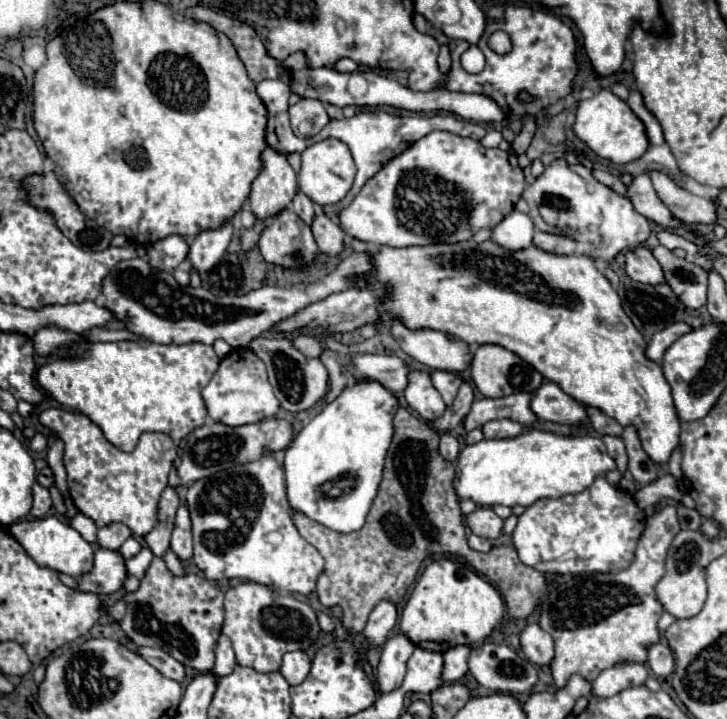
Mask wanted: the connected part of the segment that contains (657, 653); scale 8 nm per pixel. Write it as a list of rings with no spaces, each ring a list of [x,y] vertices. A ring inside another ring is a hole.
[[[653,644],[649,648],[649,656],[647,656],[647,664],[651,668],[651,672],[655,676],[669,676],[675,668],[675,660],[673,660],[673,652],[669,650],[669,646],[663,644]]]

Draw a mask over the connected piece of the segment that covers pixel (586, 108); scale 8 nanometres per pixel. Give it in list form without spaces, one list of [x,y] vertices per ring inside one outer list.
[[[601,90],[593,98],[579,102],[573,130],[577,138],[581,138],[597,156],[611,160],[613,164],[629,164],[639,160],[649,148],[649,138],[643,122],[631,112],[627,102],[615,96],[611,90]]]

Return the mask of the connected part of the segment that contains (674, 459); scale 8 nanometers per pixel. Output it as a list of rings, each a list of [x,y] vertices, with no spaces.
[[[677,448],[669,460],[669,474],[675,480],[681,480],[681,448]]]

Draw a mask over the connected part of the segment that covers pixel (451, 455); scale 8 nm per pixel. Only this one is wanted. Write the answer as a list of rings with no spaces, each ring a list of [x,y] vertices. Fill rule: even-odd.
[[[443,432],[441,434],[441,444],[439,444],[439,452],[445,460],[449,462],[455,462],[457,456],[459,456],[459,442],[455,436],[451,436],[449,432]]]

